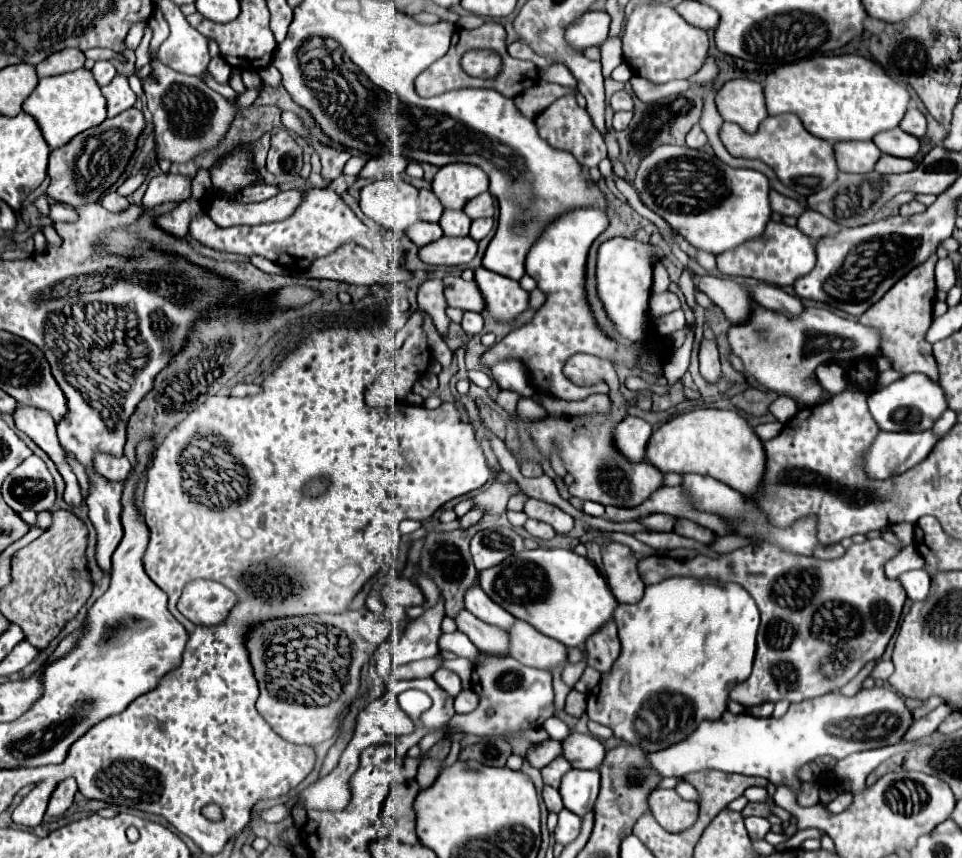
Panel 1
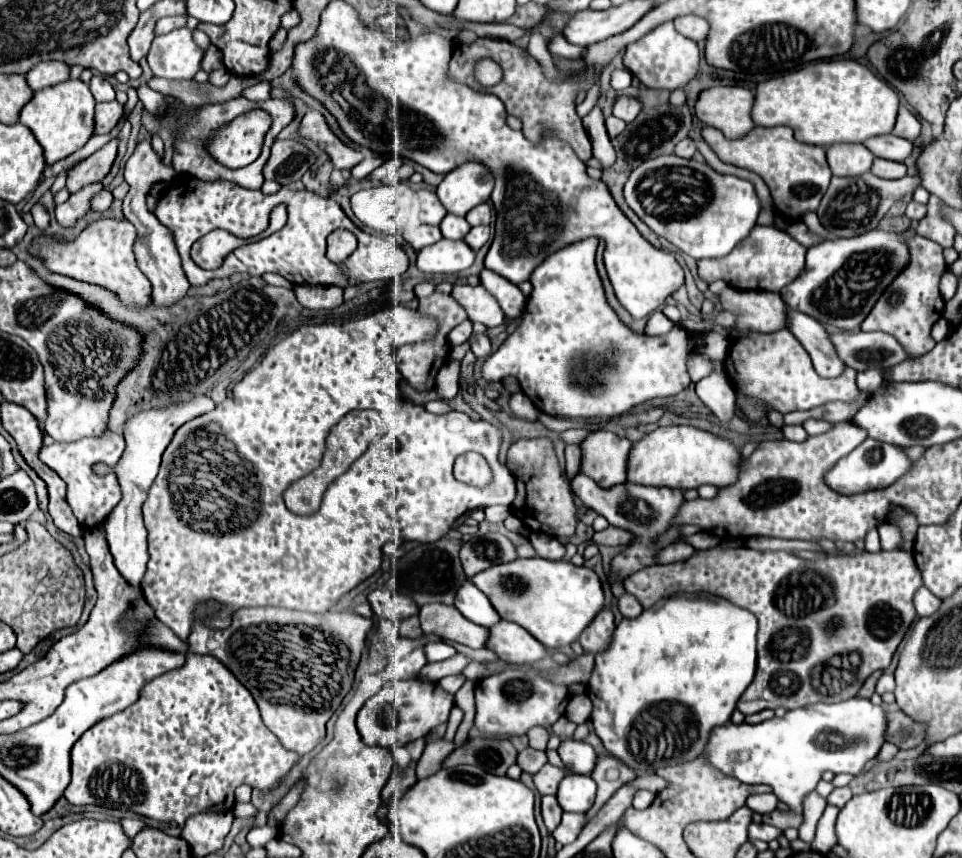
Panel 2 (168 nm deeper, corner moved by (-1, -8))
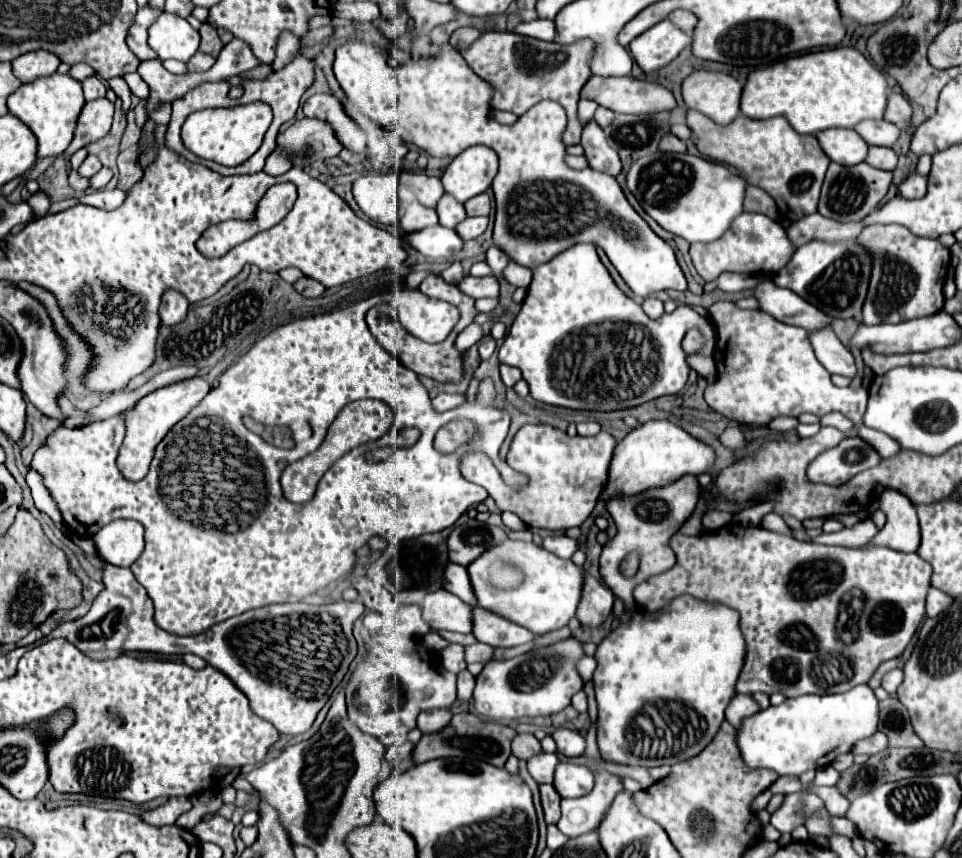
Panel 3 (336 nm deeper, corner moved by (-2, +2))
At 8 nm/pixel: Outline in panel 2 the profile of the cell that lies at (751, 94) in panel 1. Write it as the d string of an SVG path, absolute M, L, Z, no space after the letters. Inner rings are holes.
M710 87L698 95L694 113L704 125L720 129L724 133L724 137L740 139L754 127L752 117L750 117L752 103L754 103L754 95L752 95L752 91L748 91L744 87Z

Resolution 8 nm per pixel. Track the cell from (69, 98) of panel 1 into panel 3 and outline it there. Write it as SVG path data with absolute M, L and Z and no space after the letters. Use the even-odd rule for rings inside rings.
M53 73L49 77L37 79L35 83L21 85L7 101L9 113L19 117L35 133L39 141L37 147L39 157L57 157L69 147L83 105L85 97L81 83L71 75L61 75L61 73Z

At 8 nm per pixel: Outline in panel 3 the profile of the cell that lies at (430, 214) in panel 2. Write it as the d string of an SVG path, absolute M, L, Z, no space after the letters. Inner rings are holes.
M403 171L403 173L399 175L399 179L401 179L403 183L407 183L407 185L415 191L419 203L425 205L425 207L437 207L439 199L441 199L443 193L445 193L441 181L439 181L437 177L425 175L425 173L409 173L409 171Z

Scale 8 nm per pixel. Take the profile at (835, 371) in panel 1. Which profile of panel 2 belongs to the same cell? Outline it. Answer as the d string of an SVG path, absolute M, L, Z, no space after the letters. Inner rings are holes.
M790 311L788 329L808 351L818 375L840 377L840 373L846 369L846 365L844 365L844 361L840 361L838 353L834 353L834 345L830 345L830 335L814 317L806 317L804 313Z

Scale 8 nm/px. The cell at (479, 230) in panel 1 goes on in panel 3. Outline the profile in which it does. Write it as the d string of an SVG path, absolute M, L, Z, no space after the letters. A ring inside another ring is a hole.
M467 217L463 223L459 223L459 227L455 227L455 231L463 241L471 241L487 229L487 223L489 223L489 217Z

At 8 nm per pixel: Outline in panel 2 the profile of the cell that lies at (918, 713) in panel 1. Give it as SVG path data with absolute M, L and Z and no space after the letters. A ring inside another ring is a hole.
M900 709L888 711L888 719L886 719L886 741L888 743L894 743L900 751L918 747L922 743L924 733L926 733L926 727L920 725L920 723L914 723Z

